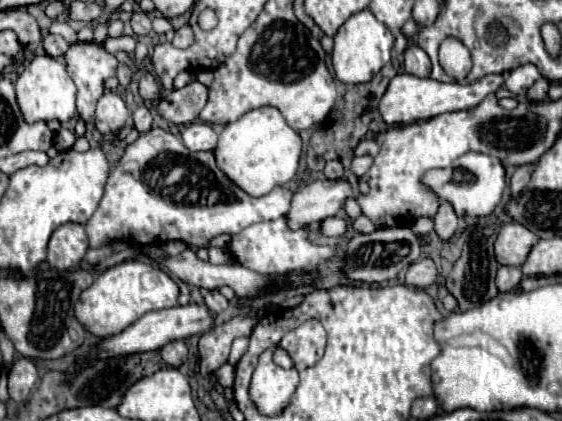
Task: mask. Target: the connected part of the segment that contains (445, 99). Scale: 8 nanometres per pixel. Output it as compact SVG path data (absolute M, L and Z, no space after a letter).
M397 74L389 82L389 86L379 102L379 112L381 112L381 118L387 126L411 124L417 120L435 118L443 112L457 112L457 110L475 108L487 94L497 92L501 86L503 86L503 74L487 74L475 84L457 84L457 82L445 84L445 82L437 82L433 78L417 78L411 74Z

